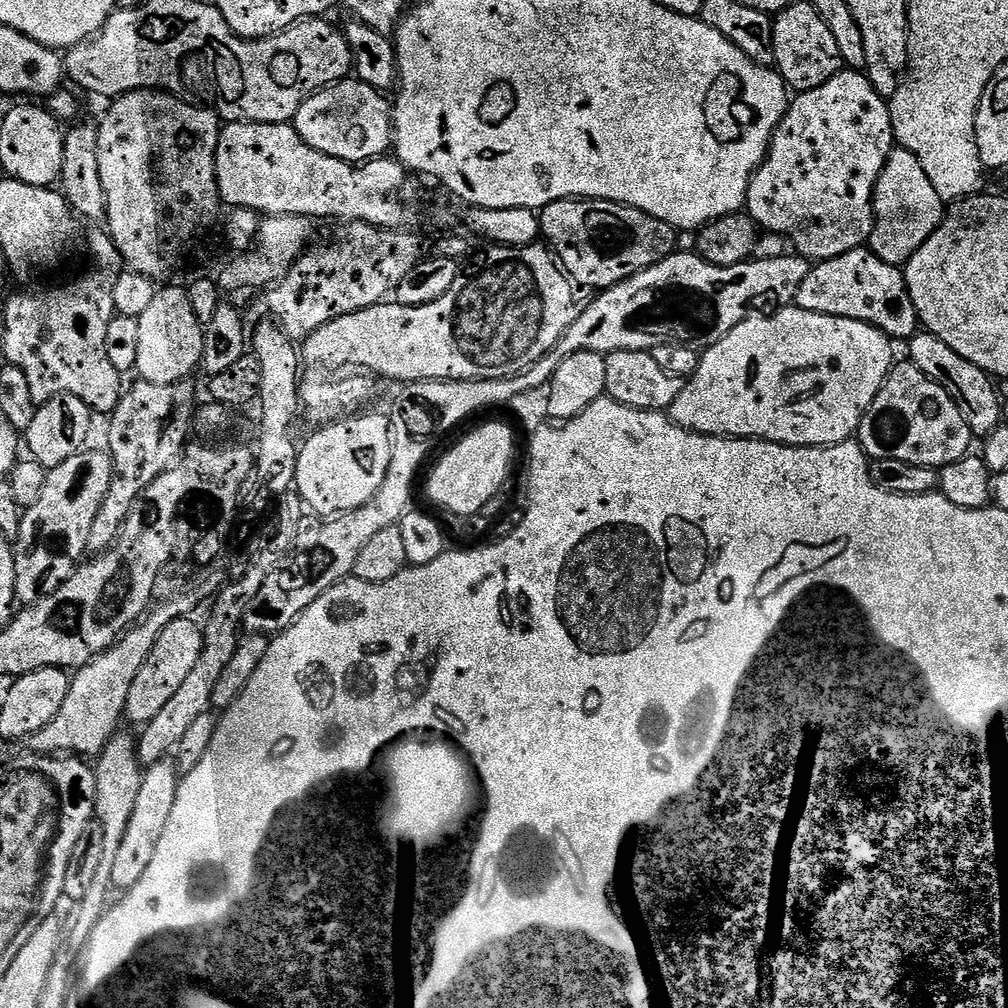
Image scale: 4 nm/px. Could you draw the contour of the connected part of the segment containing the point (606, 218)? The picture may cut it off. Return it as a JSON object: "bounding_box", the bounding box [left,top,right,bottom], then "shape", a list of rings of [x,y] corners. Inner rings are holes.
{"bounding_box":[539,200,678,290],"shape":[[[559,200],[547,204],[539,217],[543,239],[550,245],[563,271],[579,287],[581,284],[595,290],[612,288],[662,262],[678,248],[677,229],[642,210],[627,208],[613,200]]]}

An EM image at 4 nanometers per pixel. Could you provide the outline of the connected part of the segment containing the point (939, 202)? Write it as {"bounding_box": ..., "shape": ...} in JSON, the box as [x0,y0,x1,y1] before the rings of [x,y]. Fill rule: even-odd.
{"bounding_box":[870,147,946,258],"shape":[[[897,147],[890,154],[872,195],[872,238],[870,250],[875,256],[907,258],[920,249],[922,242],[938,230],[946,215],[946,201],[934,190],[934,182],[926,178],[922,162],[913,152]]]}

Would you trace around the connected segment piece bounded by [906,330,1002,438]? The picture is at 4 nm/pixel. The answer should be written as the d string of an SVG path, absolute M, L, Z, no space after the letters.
M927 330L917 331L916 335L907 341L906 348L908 348L907 359L916 364L918 370L922 370L922 374L926 374L931 380L938 382L938 386L942 386L942 390L946 390L946 394L950 394L950 398L958 406L962 418L966 418L966 426L970 426L973 437L986 438L994 429L1001 427L1000 403L1002 403L1002 397L993 377L989 376L987 372L974 366L974 362L966 362L966 358L962 358L962 354L958 354L958 350L950 350L950 346L946 346L946 342L942 342L942 338L938 338L933 332Z

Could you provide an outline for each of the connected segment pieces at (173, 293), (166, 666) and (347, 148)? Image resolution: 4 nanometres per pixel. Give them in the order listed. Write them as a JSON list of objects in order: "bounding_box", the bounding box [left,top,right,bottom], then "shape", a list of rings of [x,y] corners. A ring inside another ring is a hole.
[{"bounding_box":[135,287,206,384],"shape":[[[161,287],[153,305],[138,319],[138,362],[135,371],[140,372],[140,380],[155,384],[178,384],[187,381],[191,377],[188,375],[201,367],[206,328],[194,314],[194,306],[190,306],[190,298],[183,287]]]},{"bounding_box":[124,618,204,726],"shape":[[[181,618],[170,622],[170,626],[162,630],[150,658],[146,658],[142,670],[138,670],[138,678],[134,678],[134,686],[130,686],[124,707],[127,719],[132,719],[137,726],[149,724],[151,720],[158,718],[162,706],[166,706],[166,702],[170,702],[170,698],[178,694],[182,682],[190,678],[190,670],[194,670],[194,662],[198,662],[204,649],[204,628],[194,621],[192,618]]]},{"bounding_box":[294,78,394,164],"shape":[[[355,78],[315,92],[298,110],[294,127],[302,139],[347,164],[363,164],[387,157],[394,148],[394,108],[389,97]]]}]

